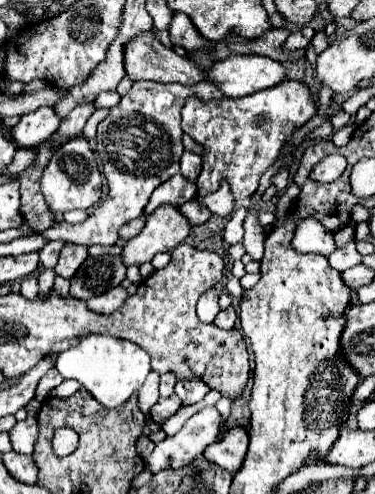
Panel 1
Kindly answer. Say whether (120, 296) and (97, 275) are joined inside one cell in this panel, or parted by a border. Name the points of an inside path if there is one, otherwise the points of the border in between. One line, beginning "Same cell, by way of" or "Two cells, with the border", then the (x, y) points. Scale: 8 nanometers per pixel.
Two cells, with the border (86, 302), (88, 301), (88, 299), (96, 297), (96, 295), (101, 295), (102, 293), (105, 293), (106, 291), (108, 291), (108, 289), (120, 286)

